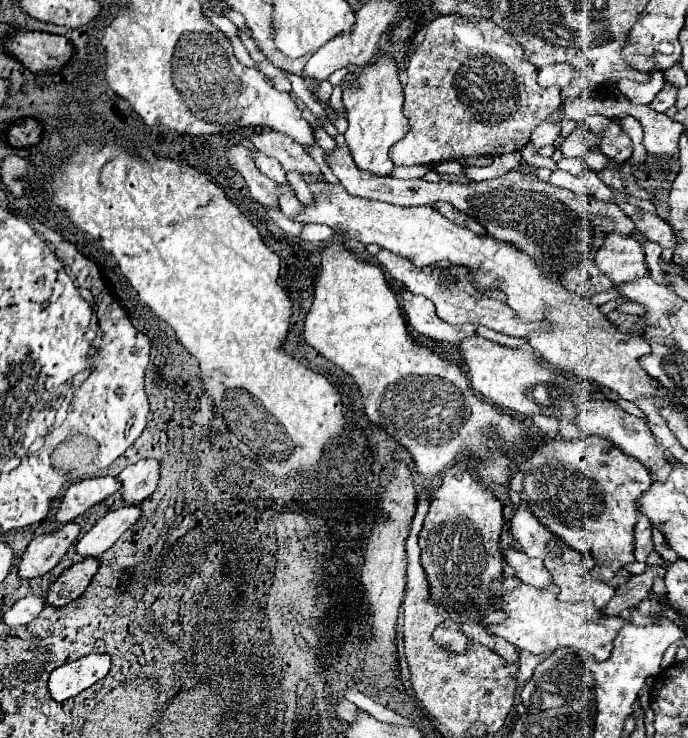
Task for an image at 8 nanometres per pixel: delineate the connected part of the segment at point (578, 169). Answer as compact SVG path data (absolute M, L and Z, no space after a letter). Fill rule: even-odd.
M563 157L561 161L557 161L557 169L561 171L567 171L571 175L581 175L585 171L589 171L589 165L587 165L587 159L585 157Z

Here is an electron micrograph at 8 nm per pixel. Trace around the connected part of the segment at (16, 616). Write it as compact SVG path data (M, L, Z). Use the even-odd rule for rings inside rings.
M27 595L23 599L19 599L9 611L1 613L1 621L9 627L19 627L19 625L27 625L29 621L33 621L41 609L45 607L43 599L41 597L35 597L35 595Z

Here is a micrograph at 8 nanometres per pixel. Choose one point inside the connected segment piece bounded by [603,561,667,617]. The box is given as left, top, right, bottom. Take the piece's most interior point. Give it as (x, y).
(635, 590)

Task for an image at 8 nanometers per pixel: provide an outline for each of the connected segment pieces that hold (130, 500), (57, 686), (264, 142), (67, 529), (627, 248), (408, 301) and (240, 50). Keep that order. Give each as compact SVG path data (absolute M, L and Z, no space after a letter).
M141 459L135 465L125 467L117 475L117 481L121 483L123 501L127 505L139 505L157 489L159 467L161 465L155 459Z
M87 655L77 661L65 663L51 673L47 685L49 695L59 703L67 701L105 677L109 673L109 667L111 659L107 655Z
M267 131L259 135L251 135L249 141L257 147L257 151L277 159L285 171L297 171L301 175L305 173L321 175L319 167L307 155L307 151L301 145L297 145L293 139L289 139L287 135L281 135L277 131Z
M67 523L53 533L31 539L19 561L17 575L21 579L31 579L49 573L61 561L67 549L77 541L79 533L81 527L77 523Z
M623 233L605 235L605 241L595 255L595 263L613 283L633 281L637 275L645 275L647 271L641 245L633 235Z
M403 289L401 305L405 309L409 325L425 337L431 337L435 341L449 341L449 343L457 345L457 343L461 343L461 339L475 335L477 325L449 325L449 323L441 321L435 313L433 303L423 295L415 295L415 293Z
M229 37L229 40L233 46L234 54L242 65L246 67L255 67L258 65L257 62L251 59L249 53L246 51L246 48L242 41L237 37Z

